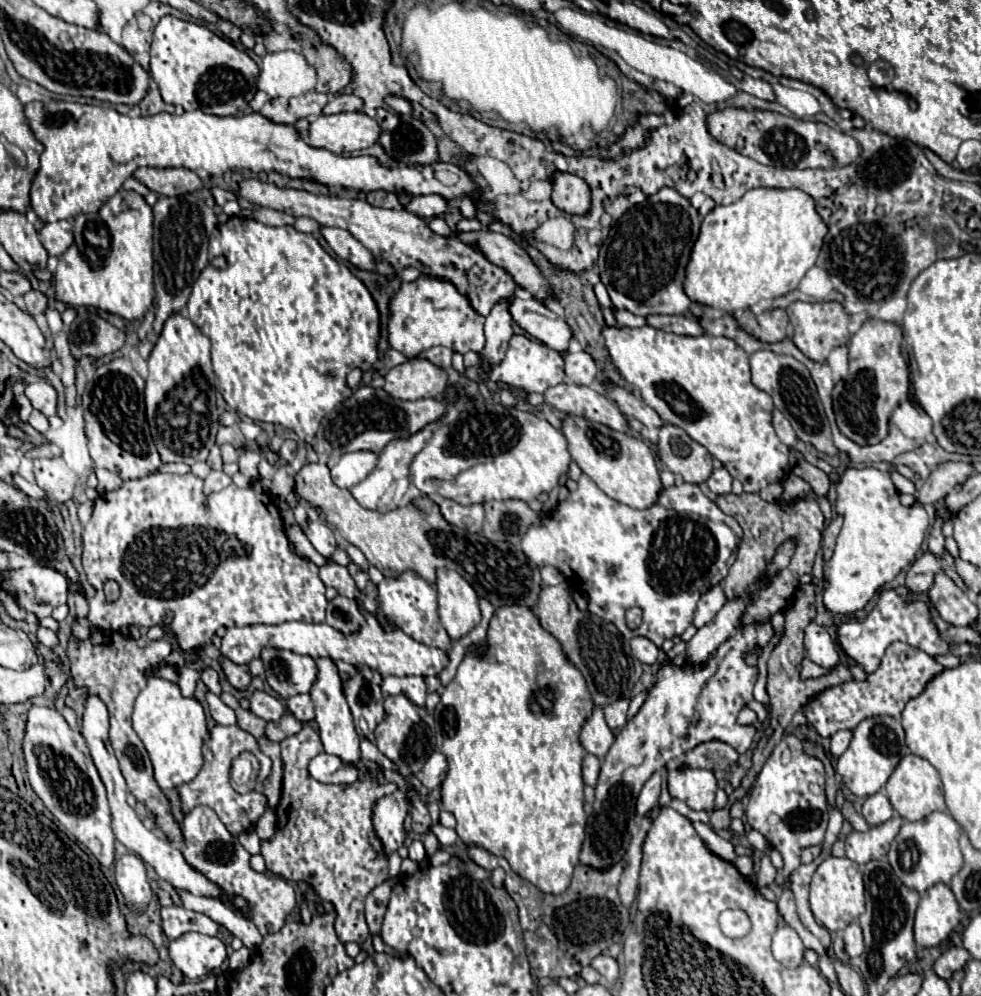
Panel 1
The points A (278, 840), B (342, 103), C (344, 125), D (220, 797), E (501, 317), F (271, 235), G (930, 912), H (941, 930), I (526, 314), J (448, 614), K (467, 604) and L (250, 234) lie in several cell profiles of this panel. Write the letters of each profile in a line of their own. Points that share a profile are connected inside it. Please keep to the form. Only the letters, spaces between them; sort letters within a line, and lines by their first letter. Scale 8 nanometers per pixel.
A
B
C
D
E
F L
G H
I
J K

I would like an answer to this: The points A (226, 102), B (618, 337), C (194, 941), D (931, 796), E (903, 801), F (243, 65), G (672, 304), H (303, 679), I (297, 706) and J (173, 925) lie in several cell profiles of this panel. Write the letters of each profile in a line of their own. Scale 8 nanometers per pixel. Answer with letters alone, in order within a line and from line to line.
A F
B
C
D E
G
H
I
J

